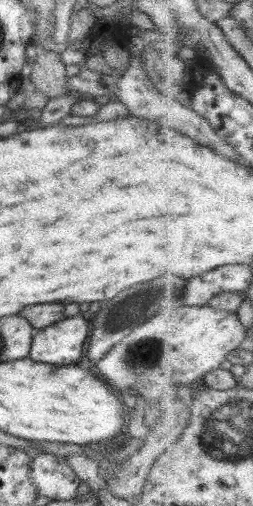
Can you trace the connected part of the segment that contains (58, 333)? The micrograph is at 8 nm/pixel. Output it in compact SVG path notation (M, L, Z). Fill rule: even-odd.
M71 316L33 334L27 357L52 366L76 365L82 357L82 345L88 335L87 318Z

